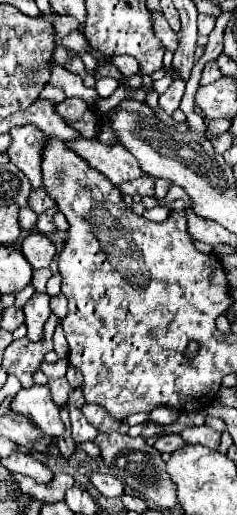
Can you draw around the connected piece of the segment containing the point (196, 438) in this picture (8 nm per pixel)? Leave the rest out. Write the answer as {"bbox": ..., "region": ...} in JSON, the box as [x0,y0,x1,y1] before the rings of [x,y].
{"bbox":[181,425,221,449],"region":[[[207,425],[185,429],[185,431],[181,433],[181,437],[183,437],[183,441],[189,443],[189,445],[203,445],[203,447],[209,447],[209,449],[217,449],[219,443],[221,443],[221,433],[213,431],[213,429],[207,427]]]}

